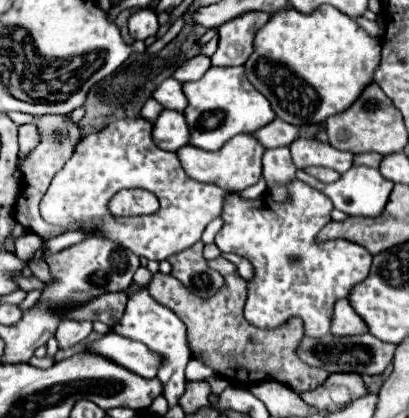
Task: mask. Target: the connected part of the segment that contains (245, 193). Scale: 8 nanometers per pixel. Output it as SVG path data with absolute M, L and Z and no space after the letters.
M261 177L260 180L253 186L248 187L247 189L240 192L242 198L254 199L258 196L264 194L267 191L267 183L264 177Z

